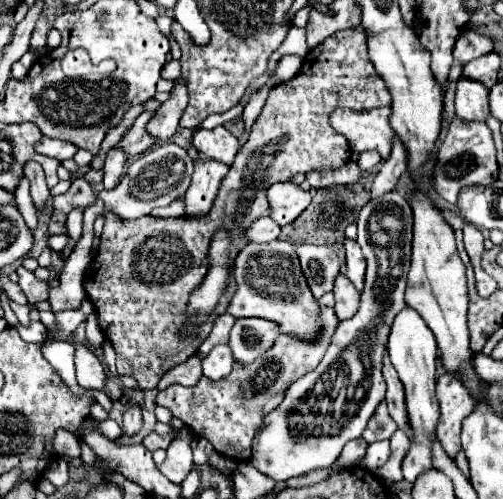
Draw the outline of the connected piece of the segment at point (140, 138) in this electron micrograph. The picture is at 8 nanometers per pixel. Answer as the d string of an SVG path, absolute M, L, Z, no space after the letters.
M145 111L143 115L139 115L135 125L131 127L131 131L119 143L119 147L123 147L131 159L149 151L153 145L157 145L157 141L153 141L153 137L149 137L149 131L145 129L145 123L149 123L149 117L153 117L151 111Z

